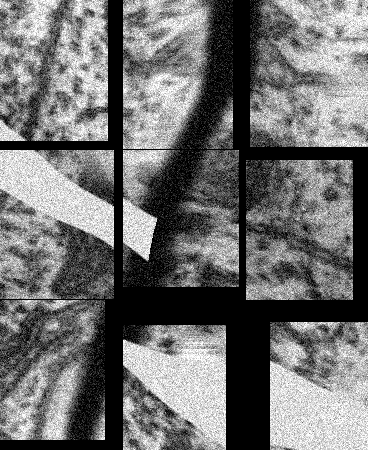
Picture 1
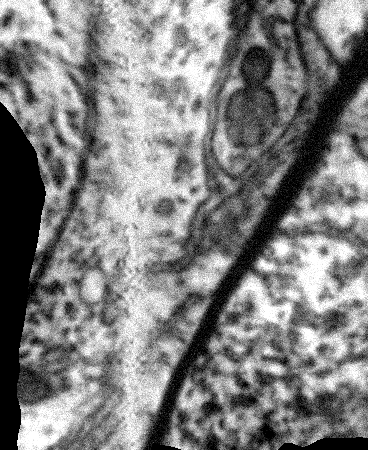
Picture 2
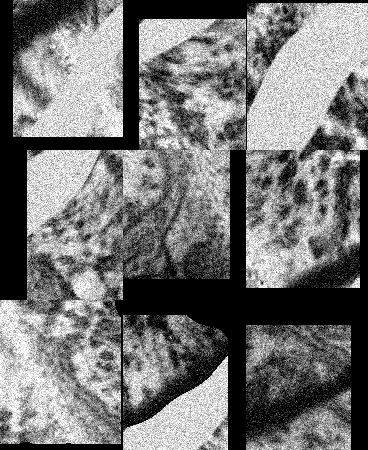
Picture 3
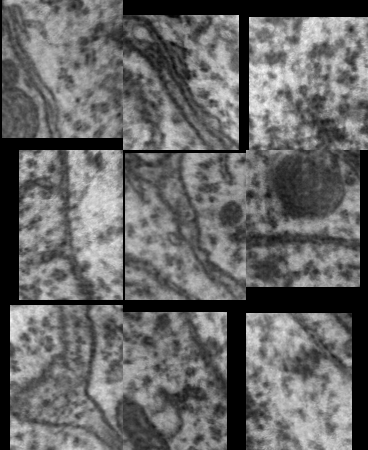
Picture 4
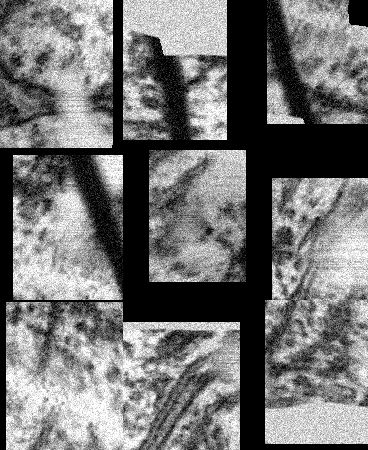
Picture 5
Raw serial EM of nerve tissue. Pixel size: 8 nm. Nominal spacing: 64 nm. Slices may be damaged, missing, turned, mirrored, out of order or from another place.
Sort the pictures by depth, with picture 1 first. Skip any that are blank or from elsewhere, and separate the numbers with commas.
1, 2, 3, 4, 5

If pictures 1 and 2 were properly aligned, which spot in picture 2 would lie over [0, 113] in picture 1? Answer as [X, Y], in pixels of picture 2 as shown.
[50, 174]

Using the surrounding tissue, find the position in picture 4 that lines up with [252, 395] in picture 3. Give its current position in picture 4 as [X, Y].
[281, 173]

